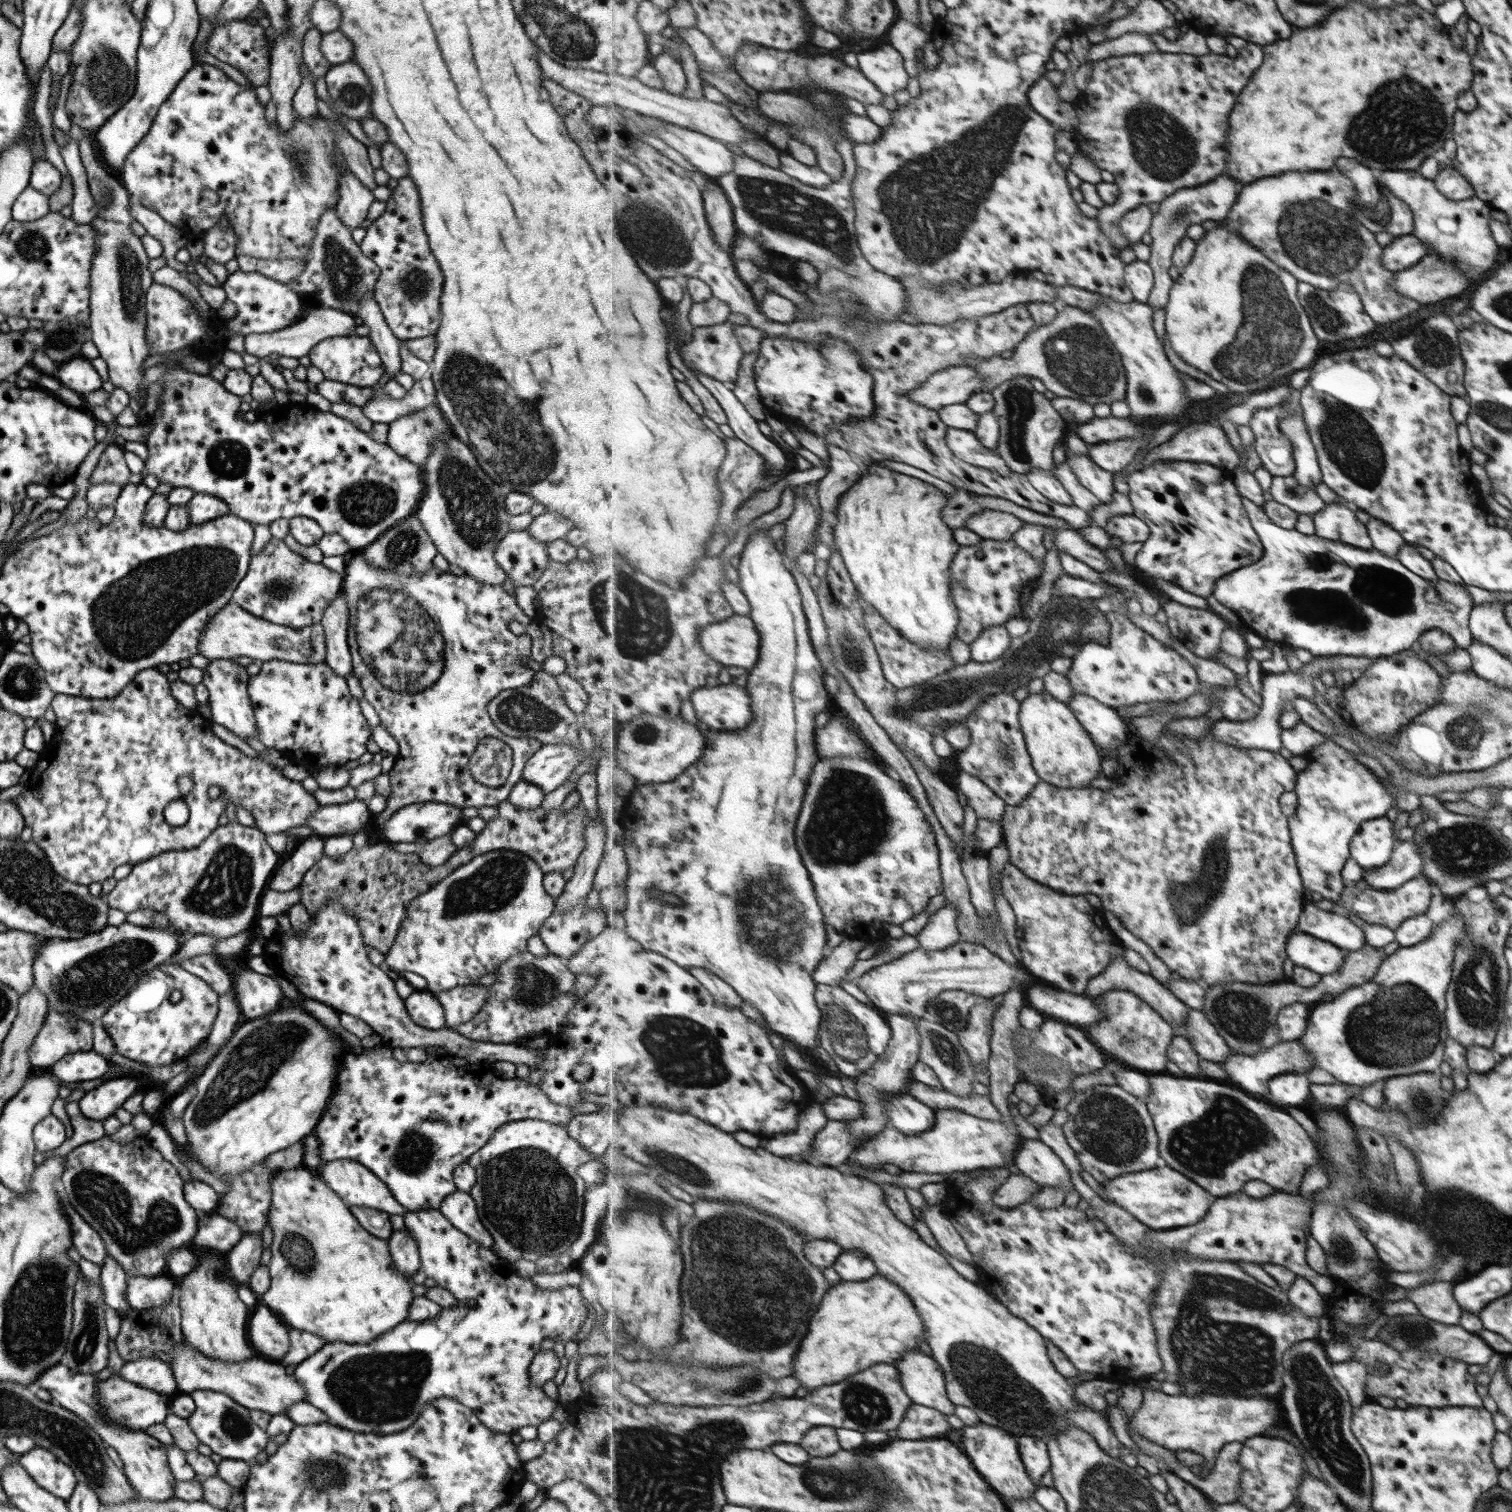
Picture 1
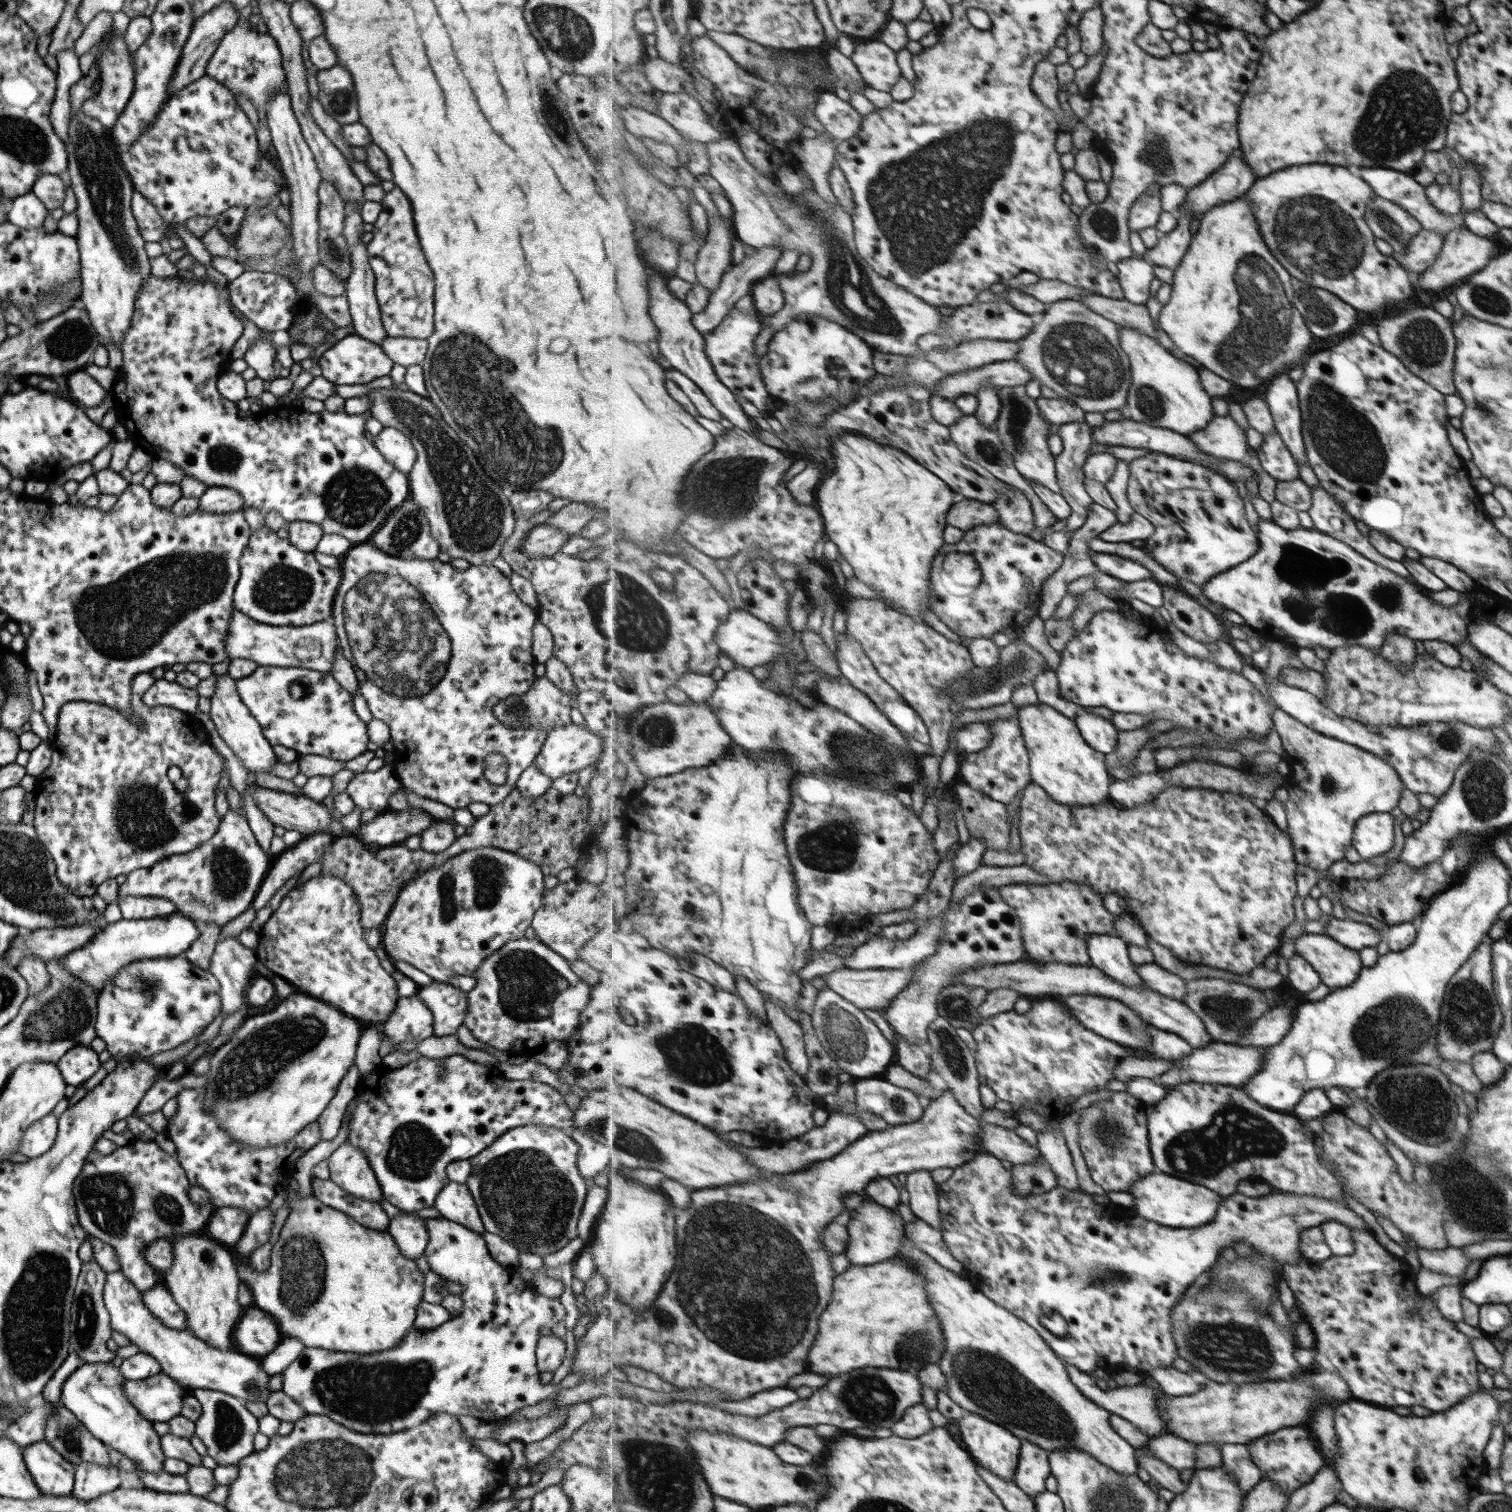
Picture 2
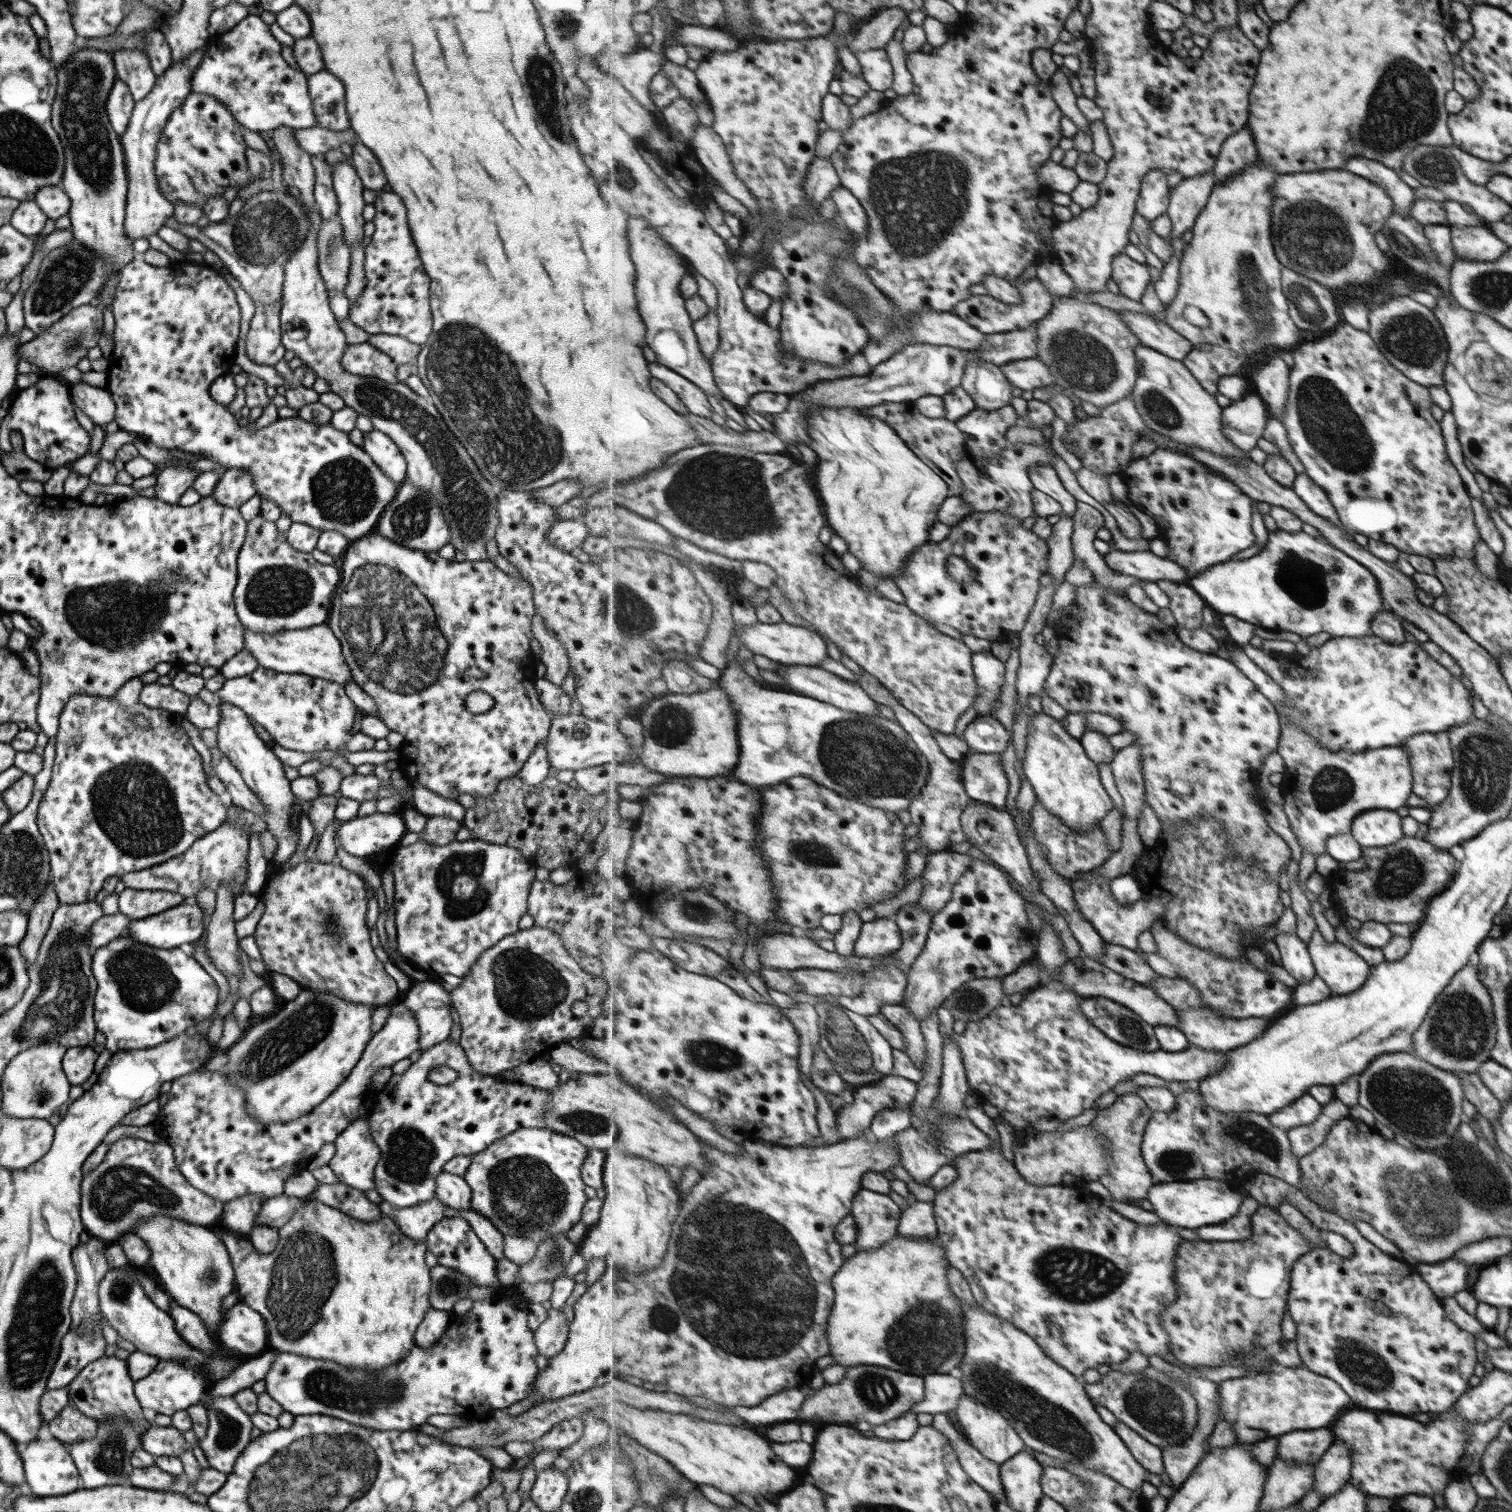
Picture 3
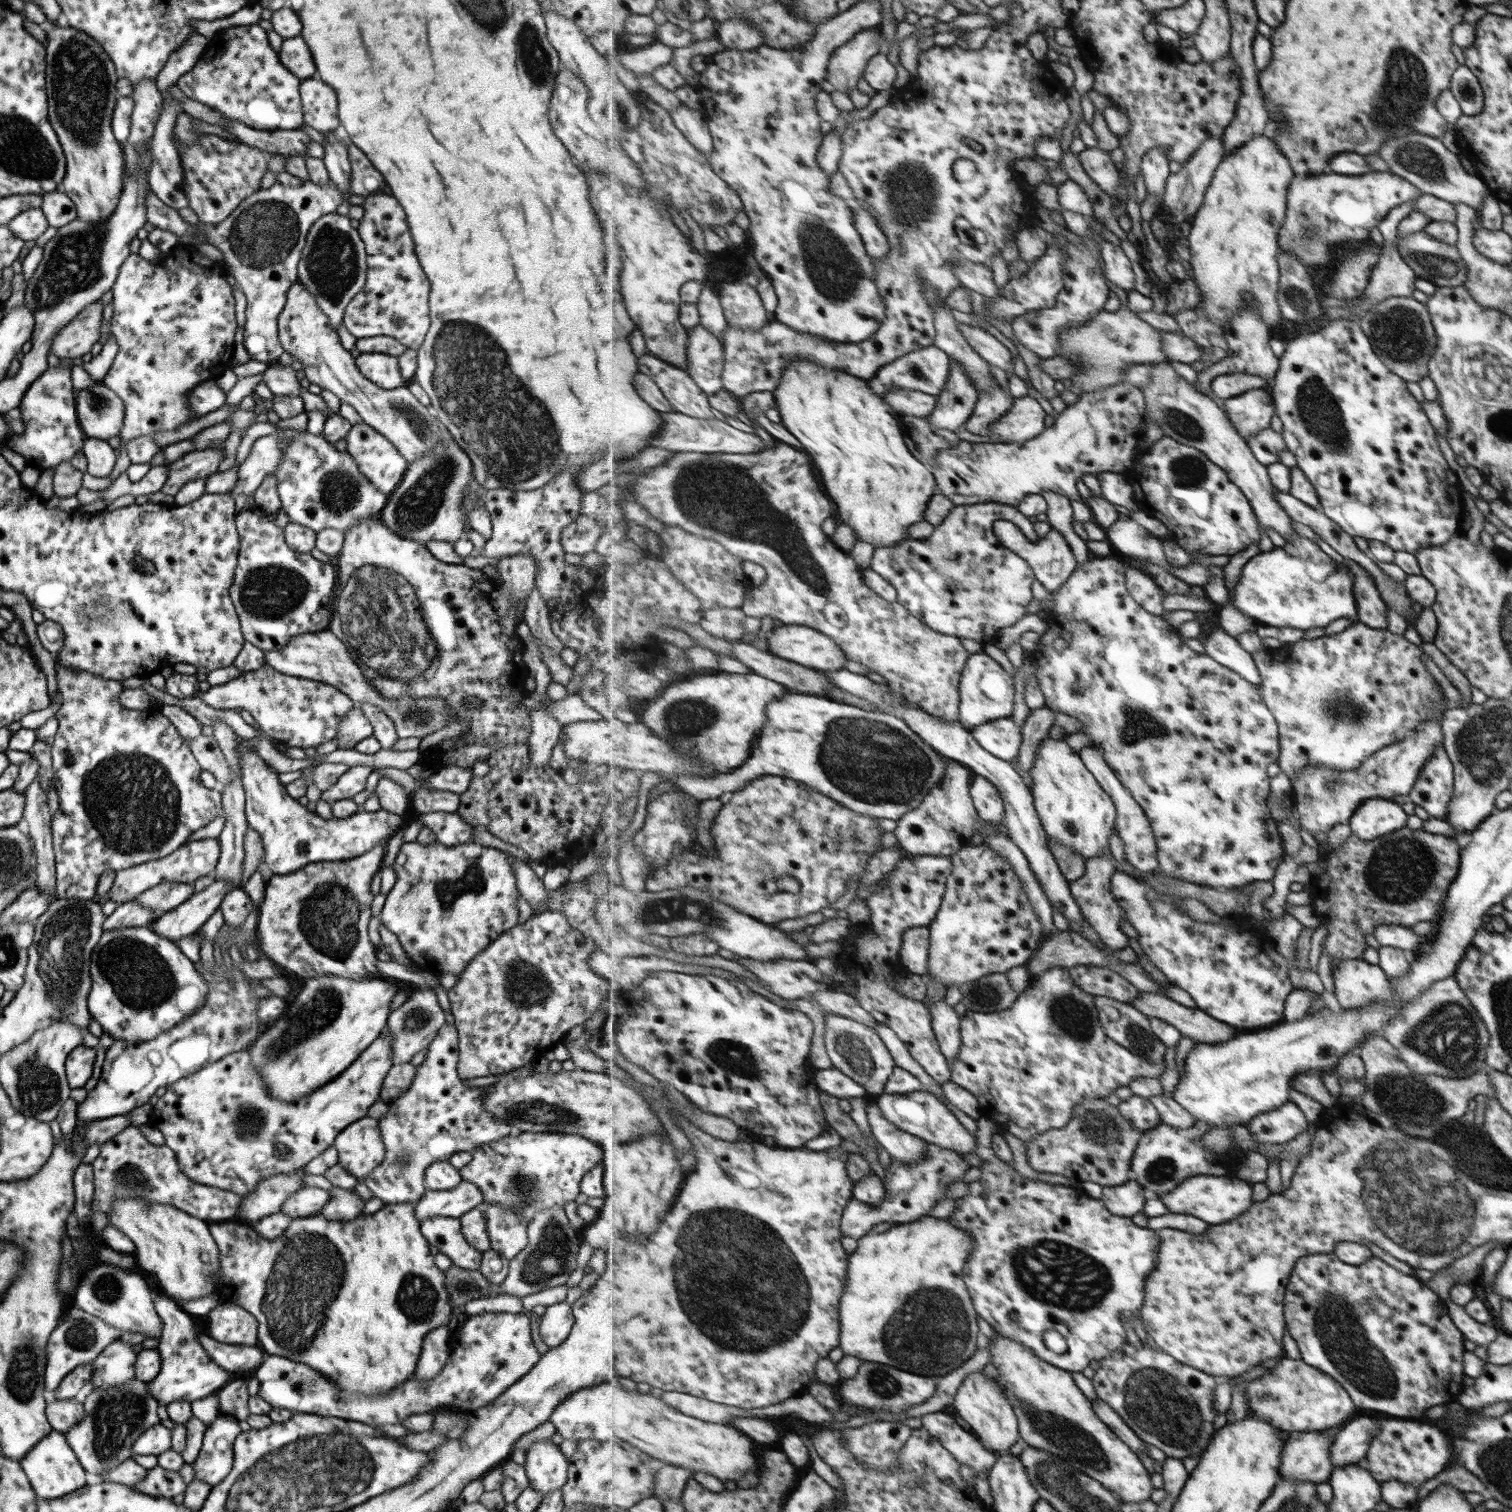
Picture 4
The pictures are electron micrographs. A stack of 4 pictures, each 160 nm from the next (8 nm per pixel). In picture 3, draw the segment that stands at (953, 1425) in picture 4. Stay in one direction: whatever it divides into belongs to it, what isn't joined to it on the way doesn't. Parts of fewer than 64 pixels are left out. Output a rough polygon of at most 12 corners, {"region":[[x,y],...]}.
{"region":[[947,1414],[932,1426],[951,1440],[967,1474],[1007,1502],[1002,1465],[962,1437]]}

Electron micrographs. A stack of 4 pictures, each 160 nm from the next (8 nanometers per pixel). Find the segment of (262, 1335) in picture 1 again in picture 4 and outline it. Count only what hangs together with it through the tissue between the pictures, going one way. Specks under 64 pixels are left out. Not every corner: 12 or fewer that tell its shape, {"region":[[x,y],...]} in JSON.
{"region":[[233,1303],[206,1315],[217,1342],[257,1345],[256,1318]]}

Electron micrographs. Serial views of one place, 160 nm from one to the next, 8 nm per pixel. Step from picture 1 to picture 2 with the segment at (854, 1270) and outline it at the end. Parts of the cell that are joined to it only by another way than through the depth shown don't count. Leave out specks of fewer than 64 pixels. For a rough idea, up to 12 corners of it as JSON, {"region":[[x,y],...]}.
{"region":[[870,1197],[848,1224],[851,1265],[897,1255],[906,1224]]}

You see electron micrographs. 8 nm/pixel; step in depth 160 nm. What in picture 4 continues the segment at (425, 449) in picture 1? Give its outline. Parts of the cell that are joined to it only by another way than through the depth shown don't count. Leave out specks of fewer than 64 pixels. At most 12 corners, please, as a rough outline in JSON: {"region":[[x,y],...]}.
{"region":[[363,422],[343,440],[359,474],[385,496],[408,466]]}

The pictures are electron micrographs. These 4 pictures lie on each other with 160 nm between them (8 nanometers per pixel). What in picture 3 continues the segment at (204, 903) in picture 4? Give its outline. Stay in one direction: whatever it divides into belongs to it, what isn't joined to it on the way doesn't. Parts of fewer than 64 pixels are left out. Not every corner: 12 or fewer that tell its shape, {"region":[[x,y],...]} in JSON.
{"region":[[183,902],[129,923],[127,937],[157,949],[205,933],[203,909]]}

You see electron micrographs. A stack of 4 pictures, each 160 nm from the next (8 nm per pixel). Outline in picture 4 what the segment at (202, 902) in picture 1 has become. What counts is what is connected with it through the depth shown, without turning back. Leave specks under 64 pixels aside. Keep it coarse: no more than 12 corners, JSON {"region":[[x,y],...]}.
{"region":[[216,838],[186,841],[163,858],[115,871],[109,902],[162,881],[192,884],[214,871]]}

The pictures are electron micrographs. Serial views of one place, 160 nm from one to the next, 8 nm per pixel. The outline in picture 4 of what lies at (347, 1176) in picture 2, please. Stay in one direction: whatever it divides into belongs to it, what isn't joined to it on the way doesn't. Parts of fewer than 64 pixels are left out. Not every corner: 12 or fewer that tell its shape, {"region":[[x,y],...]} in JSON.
{"region":[[365,1115],[332,1141],[359,1182],[384,1158],[378,1122]]}

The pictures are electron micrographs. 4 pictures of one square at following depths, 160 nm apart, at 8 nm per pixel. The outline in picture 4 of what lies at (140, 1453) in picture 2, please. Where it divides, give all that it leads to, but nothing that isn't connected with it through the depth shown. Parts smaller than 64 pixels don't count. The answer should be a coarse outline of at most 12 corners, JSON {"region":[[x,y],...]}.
{"region":[[115,1340],[92,1361],[94,1389],[134,1378],[137,1353]]}

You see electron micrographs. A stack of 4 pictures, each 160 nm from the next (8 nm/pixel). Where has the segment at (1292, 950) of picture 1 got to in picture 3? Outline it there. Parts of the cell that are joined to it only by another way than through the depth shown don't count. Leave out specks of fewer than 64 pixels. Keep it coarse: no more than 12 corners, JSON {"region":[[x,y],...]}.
{"region":[[1318,929],[1306,944],[1315,974],[1333,995],[1353,993],[1371,967]]}

